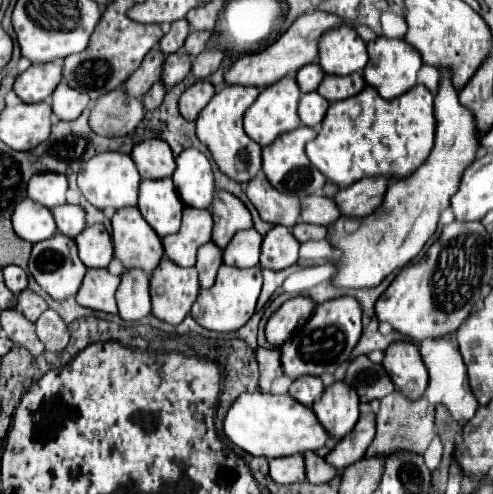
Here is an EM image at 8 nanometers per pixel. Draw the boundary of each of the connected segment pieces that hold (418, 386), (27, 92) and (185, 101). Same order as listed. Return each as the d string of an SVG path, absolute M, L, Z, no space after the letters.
M395 340L385 350L383 366L391 376L393 384L401 388L401 394L405 394L411 400L423 396L429 376L417 344L413 344L411 340Z
M55 62L33 64L15 80L15 94L23 102L43 102L53 94L61 80L61 66Z
M201 80L193 86L189 86L181 98L179 98L179 112L185 120L197 120L199 112L209 104L213 98L213 84L207 80Z

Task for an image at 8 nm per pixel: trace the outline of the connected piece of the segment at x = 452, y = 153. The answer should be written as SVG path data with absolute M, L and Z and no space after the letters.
M441 72L439 94L435 96L435 146L429 158L417 168L413 176L405 180L391 182L383 204L365 218L345 218L341 216L333 224L329 236L331 246L343 250L343 256L337 260L339 272L333 278L333 284L339 288L373 288L379 286L395 268L409 264L423 248L427 238L435 232L439 214L449 206L451 196L459 188L463 170L475 160L477 154L477 134L473 114L459 104L457 90L451 84L451 74Z

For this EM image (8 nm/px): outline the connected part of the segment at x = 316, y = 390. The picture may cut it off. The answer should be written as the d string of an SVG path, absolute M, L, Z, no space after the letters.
M299 376L289 386L289 394L305 406L313 406L313 402L323 394L323 390L325 390L325 386L323 386L321 378L317 378L317 376Z

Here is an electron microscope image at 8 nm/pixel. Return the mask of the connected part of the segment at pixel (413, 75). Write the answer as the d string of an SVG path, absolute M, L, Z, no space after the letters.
M377 36L375 40L367 42L367 52L369 52L369 62L363 68L365 82L369 86L375 86L383 98L397 98L417 84L417 72L423 64L421 54L413 46L409 46L405 40Z

